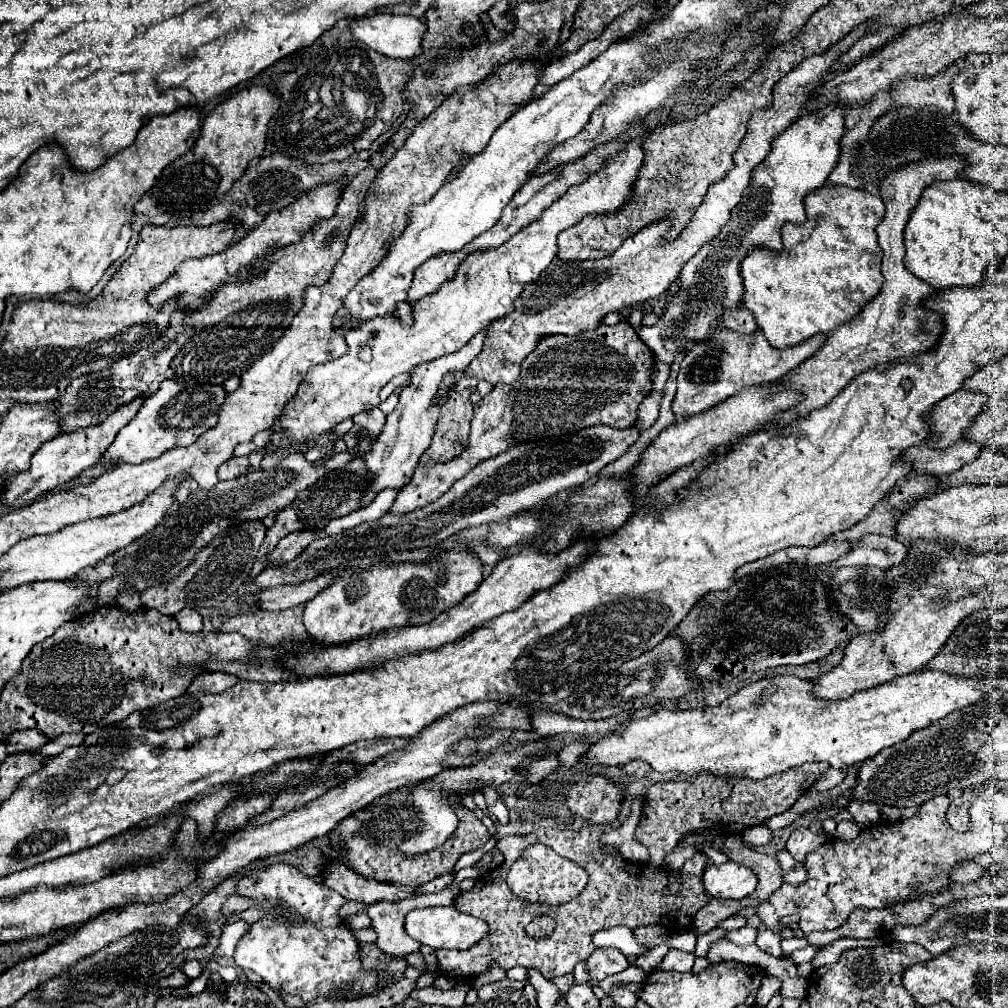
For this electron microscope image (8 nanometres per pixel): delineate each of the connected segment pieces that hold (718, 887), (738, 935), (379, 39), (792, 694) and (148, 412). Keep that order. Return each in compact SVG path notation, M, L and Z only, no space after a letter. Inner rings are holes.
M726 862L722 866L716 866L716 864L706 866L702 884L712 898L740 900L754 892L758 878L750 868L740 866L736 862Z
M744 926L744 928L740 928L740 930L728 932L726 938L732 940L734 944L738 944L738 946L748 946L748 944L754 944L756 934L758 934L758 928L756 928L756 926Z
M378 12L372 18L352 20L350 30L356 40L390 58L412 60L424 52L422 36L426 24L416 16Z
M918 670L908 676L900 676L872 690L862 690L850 696L848 700L818 700L812 696L812 682L796 676L774 676L754 682L734 696L726 698L722 704L710 708L692 708L692 710L656 710L642 720L632 720L622 732L608 734L594 742L586 754L580 756L584 764L602 764L602 766L626 766L632 760L642 760L652 766L656 772L680 772L684 776L694 776L708 772L714 776L728 778L750 778L762 780L772 774L784 772L788 768L806 764L806 762L826 762L832 768L844 768L858 762L864 762L876 756L880 750L894 746L906 740L912 732L930 726L932 722L948 716L954 710L966 708L992 690L992 682L984 678L956 678L944 672ZM776 686L776 692L762 696L762 690Z
M164 380L152 396L144 400L138 414L118 432L112 446L104 452L102 460L104 464L116 466L116 464L140 464L144 460L154 460L166 450L174 446L188 446L198 440L200 434L204 434L208 428L212 428L218 422L220 406L226 398L226 392L222 386L206 386L206 384L184 384L174 380Z

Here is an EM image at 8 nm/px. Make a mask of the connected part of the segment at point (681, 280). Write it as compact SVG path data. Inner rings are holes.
M824 108L822 112L802 116L790 128L786 128L780 136L776 136L776 140L772 142L770 154L764 158L762 164L758 164L752 170L752 180L750 180L748 188L744 190L740 204L730 214L728 224L724 228L720 228L720 234L712 242L704 244L704 248L700 248L700 252L684 264L684 268L680 270L680 276L678 276L678 290L676 290L676 294L670 296L658 322L653 326L641 326L638 336L652 350L656 360L672 364L680 352L686 352L696 342L710 340L714 336L714 328L720 328L726 308L742 306L744 284L742 284L742 276L740 276L740 264L742 264L744 256L748 256L748 250L760 248L760 246L764 246L772 252L780 252L782 226L786 222L804 222L806 220L806 212L804 212L806 194L822 188L826 178L830 176L830 172L836 168L836 162L840 156L840 140L844 136L844 112L846 112L844 108Z

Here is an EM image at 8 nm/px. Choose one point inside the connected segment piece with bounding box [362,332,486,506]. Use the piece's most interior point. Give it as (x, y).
(391, 462)

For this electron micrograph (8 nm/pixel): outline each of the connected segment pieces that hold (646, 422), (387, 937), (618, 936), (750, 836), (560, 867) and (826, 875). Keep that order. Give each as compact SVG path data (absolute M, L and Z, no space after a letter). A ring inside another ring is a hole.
M648 394L648 396L642 400L642 404L640 404L640 408L638 408L638 420L636 420L636 424L634 424L636 428L640 428L640 432L644 432L646 428L650 428L650 426L656 422L660 398L662 398L662 394Z
M475 864L461 869L458 874L456 874L454 882L452 882L448 888L444 888L442 892L438 892L437 894L430 893L412 896L412 898L406 898L406 900L400 900L400 902L380 902L380 904L372 904L372 906L368 906L368 908L366 908L366 914L370 916L370 920L372 920L372 928L374 928L374 930L376 930L376 934L378 934L378 938L376 938L376 946L378 946L384 954L394 956L394 958L404 958L404 956L408 956L408 954L416 952L416 950L420 948L420 944L418 944L416 940L412 940L412 938L406 934L406 930L404 930L406 914L408 914L410 910L416 910L416 908L452 905L454 898L460 894L460 886L458 886L458 884L460 884L464 878L477 878L479 876L480 871Z
M616 926L612 930L602 930L594 934L594 944L598 948L618 948L624 956L642 956L650 946L642 946L636 942L634 934L626 926Z
M760 824L760 826L752 826L752 828L746 828L742 832L742 840L750 846L764 846L764 844L770 844L770 840L773 838L773 833L766 824Z
M536 844L536 846L530 846L522 854L522 858L518 858L514 862L514 866L508 872L506 882L508 882L508 888L512 890L512 894L516 894L518 898L524 898L526 902L560 906L584 890L584 886L588 882L588 874L580 866L558 856L554 850L550 850L542 844Z
M936 796L928 800L924 806L920 806L918 814L906 820L900 820L896 824L876 824L870 828L864 828L858 838L854 840L828 840L820 848L812 850L806 856L806 872L808 880L804 884L792 886L792 884L782 884L772 896L768 896L766 902L758 906L758 916L764 922L764 926L776 926L780 918L800 914L800 930L804 934L810 934L814 930L834 930L840 928L848 916L852 914L854 908L864 906L864 908L888 908L892 904L902 904L904 900L916 900L920 896L934 896L936 892L950 888L950 872L958 862L956 850L964 848L964 834L966 832L956 832L946 820L946 810L948 810L948 796Z

